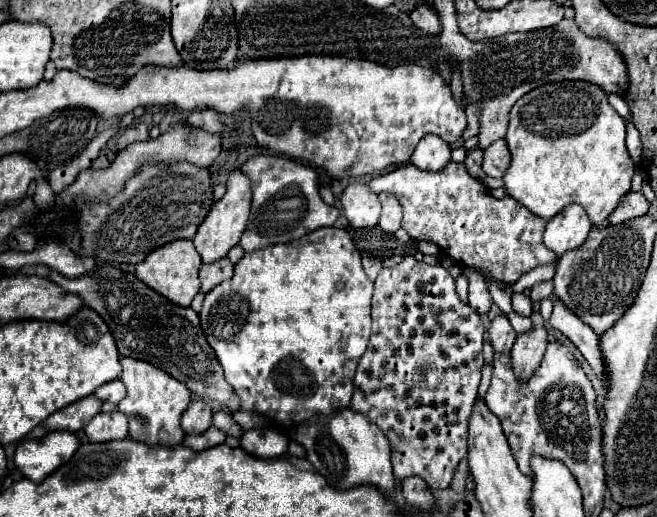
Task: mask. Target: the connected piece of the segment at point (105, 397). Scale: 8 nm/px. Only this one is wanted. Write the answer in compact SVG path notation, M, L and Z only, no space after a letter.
M115 379L115 381L105 383L103 387L99 387L99 389L95 391L95 395L97 395L97 399L101 399L101 401L111 401L111 403L117 405L117 403L127 395L127 389L125 389L125 385L123 385L121 379Z

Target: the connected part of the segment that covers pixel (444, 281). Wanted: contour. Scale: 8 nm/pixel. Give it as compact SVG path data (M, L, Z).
M411 255L405 257L399 265L383 269L379 273L379 277L375 281L373 301L371 301L371 321L373 321L373 329L371 329L369 347L367 347L367 353L363 355L363 359L359 361L357 375L353 379L355 391L353 391L353 399L351 399L351 409L367 415L383 431L383 435L387 435L387 439L391 443L391 465L393 465L395 477L405 479L411 475L419 475L421 479L425 479L425 483L431 489L447 489L459 467L459 461L467 455L467 427L469 427L471 411L473 411L475 399L477 399L477 389L479 389L481 369L483 369L483 333L485 333L483 321L477 311L473 311L467 303L463 303L459 299L459 295L455 291L455 279L451 277L451 273L447 269L443 269L441 265L427 265L423 261L417 261Z

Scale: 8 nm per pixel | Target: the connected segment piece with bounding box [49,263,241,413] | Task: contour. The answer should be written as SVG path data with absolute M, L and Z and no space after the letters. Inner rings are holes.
M99 265L93 275L81 279L67 279L57 271L51 271L51 281L57 281L63 289L79 293L87 305L97 311L109 325L119 355L147 361L177 381L185 383L191 393L205 401L219 401L231 413L241 409L241 401L233 387L225 381L223 367L219 365L211 345L207 343L199 325L199 315L191 307L179 307L149 289L133 273L121 271L117 265Z

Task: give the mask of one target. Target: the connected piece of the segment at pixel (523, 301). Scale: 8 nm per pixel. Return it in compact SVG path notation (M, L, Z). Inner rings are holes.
M527 293L513 295L513 311L519 313L519 315L529 315L529 311L531 311L531 299L527 297Z

